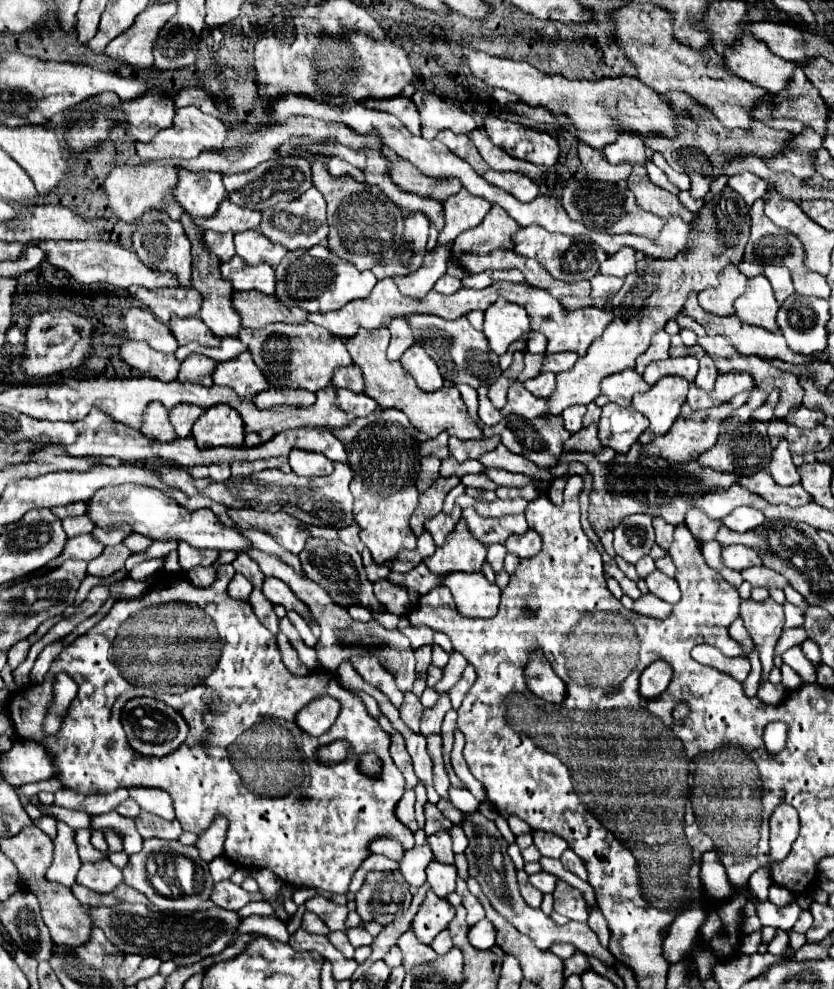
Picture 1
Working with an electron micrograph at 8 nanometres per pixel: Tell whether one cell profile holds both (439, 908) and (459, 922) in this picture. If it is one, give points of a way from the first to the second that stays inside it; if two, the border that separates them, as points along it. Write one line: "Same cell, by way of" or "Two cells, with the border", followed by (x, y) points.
Two cells, with the border (448, 898), (448, 901), (455, 907), (455, 917), (454, 919), (452, 919), (452, 922), (448, 925), (448, 928)

